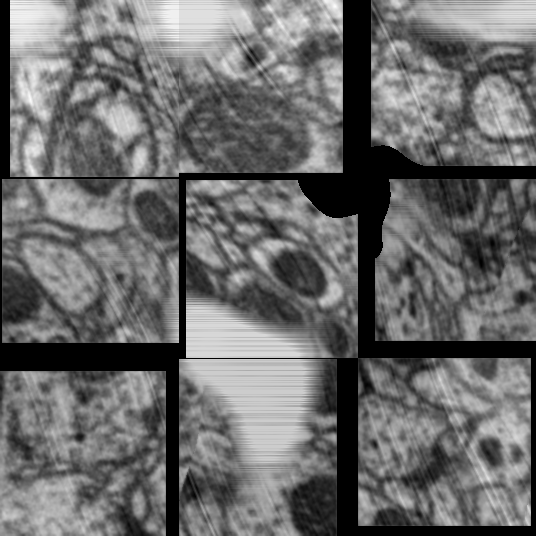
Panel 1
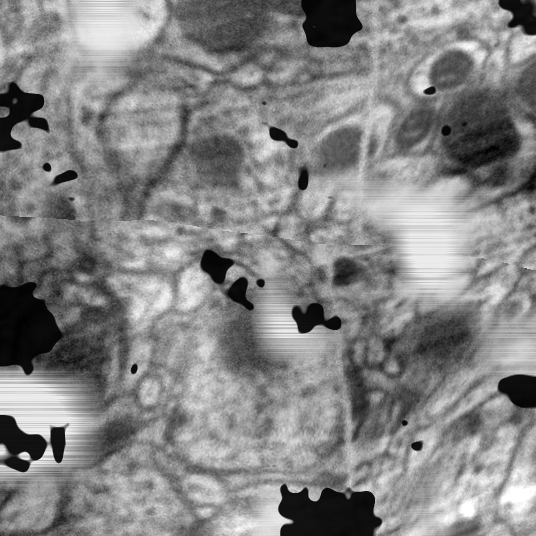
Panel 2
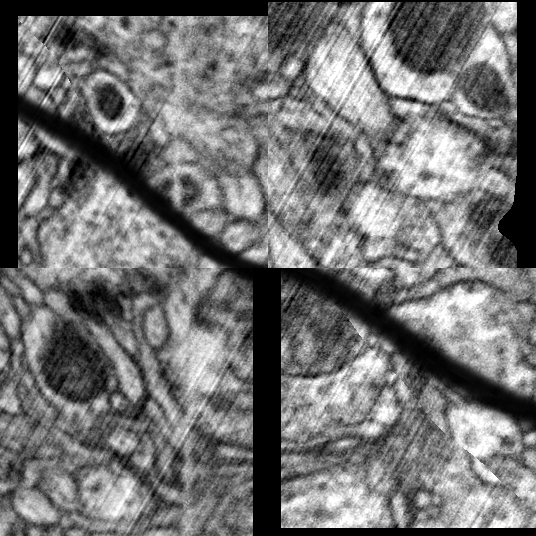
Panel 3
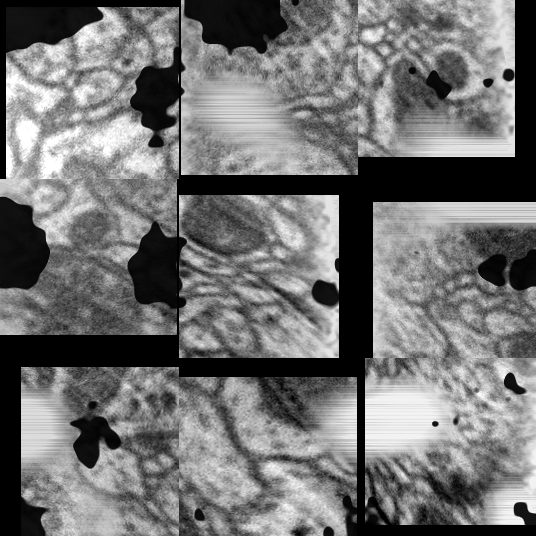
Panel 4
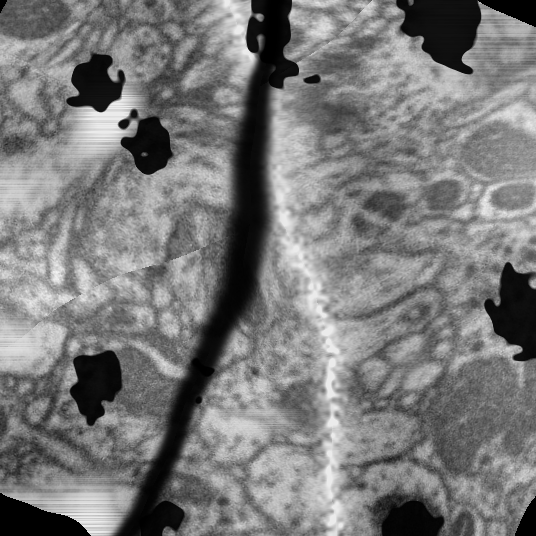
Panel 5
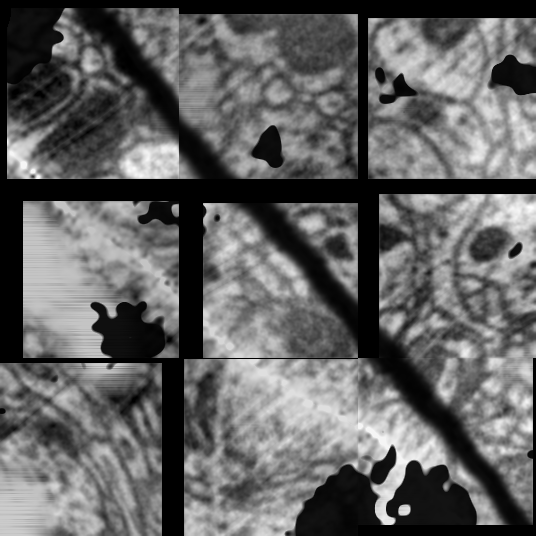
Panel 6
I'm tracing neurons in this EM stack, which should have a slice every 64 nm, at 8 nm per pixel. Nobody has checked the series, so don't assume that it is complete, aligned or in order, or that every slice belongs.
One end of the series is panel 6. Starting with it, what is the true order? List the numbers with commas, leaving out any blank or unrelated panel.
6, 2, 1, 5, 4, 3

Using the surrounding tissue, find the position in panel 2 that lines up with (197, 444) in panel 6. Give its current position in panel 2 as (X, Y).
(365, 435)

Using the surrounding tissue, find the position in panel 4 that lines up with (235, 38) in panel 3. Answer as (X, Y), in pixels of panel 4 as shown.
(426, 227)

